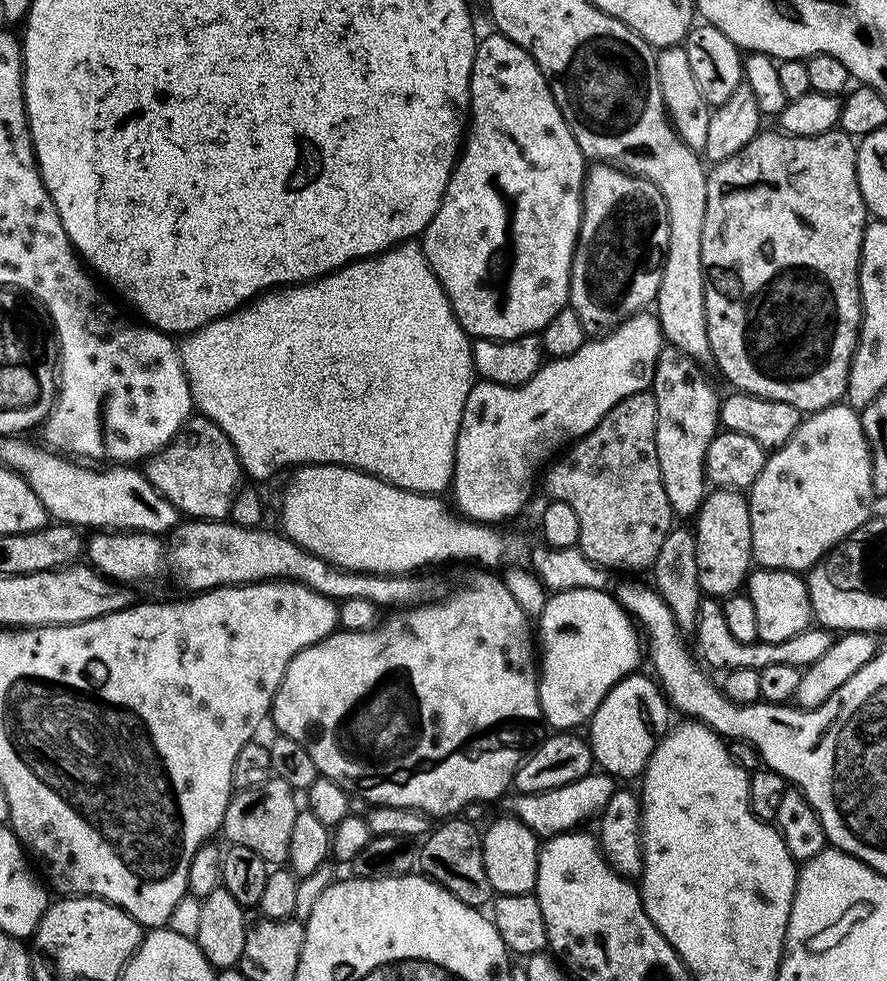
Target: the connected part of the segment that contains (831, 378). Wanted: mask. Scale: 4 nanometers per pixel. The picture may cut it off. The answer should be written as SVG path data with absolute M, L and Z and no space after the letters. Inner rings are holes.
M760 130L732 157L717 163L708 172L706 218L702 226L702 266L711 359L716 360L721 374L733 384L733 389L778 402L790 402L790 406L797 408L801 414L817 412L845 399L856 340L860 336L860 255L864 228L870 223L870 213L858 182L857 147L853 137L839 130L817 136L789 136L779 130Z

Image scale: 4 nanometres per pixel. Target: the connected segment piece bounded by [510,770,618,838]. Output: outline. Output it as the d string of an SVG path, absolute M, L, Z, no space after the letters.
M593 770L587 776L578 778L578 782L570 782L566 786L558 786L558 790L546 790L545 792L522 792L513 795L511 815L521 820L537 838L559 836L562 832L571 832L579 829L583 820L588 820L603 812L606 802L610 802L612 793L617 791L618 784L613 777L603 770Z

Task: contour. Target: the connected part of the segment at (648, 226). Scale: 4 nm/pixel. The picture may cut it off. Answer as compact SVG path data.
M596 162L584 173L584 195L582 197L582 207L580 210L580 233L576 239L576 249L572 255L572 265L570 266L570 286L568 287L568 304L578 314L578 322L582 322L585 333L589 337L599 338L606 332L612 332L620 324L626 322L637 312L645 311L655 301L658 294L658 286L662 282L662 268L664 259L668 253L668 243L670 242L670 222L668 221L668 211L666 202L654 186L654 182L643 180L641 176L632 176L629 172L623 172L620 168L614 168L610 164Z

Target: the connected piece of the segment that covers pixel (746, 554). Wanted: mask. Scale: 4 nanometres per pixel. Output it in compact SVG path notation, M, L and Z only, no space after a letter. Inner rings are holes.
M740 490L709 491L696 511L694 531L701 593L712 598L727 598L739 593L754 568L747 495Z

